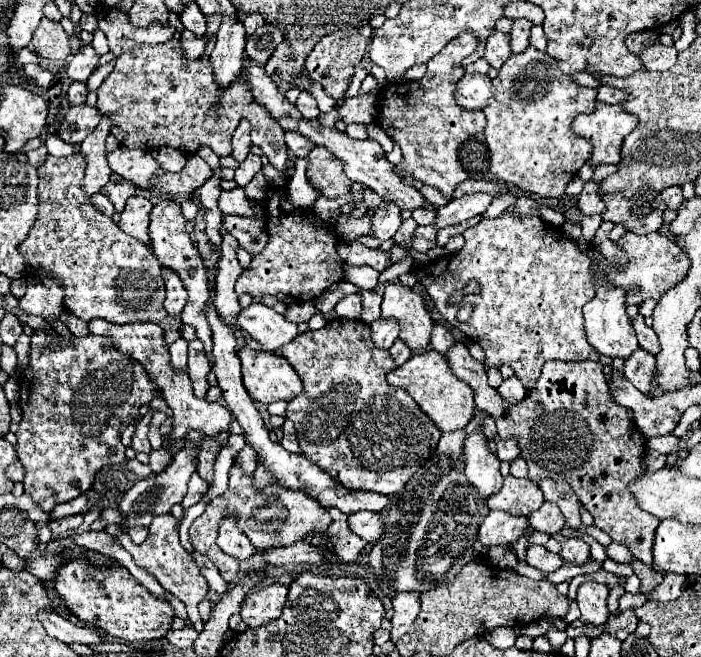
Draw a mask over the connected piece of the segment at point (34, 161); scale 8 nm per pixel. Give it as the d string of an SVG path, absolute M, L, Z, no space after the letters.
M42 144L37 149L27 152L26 155L28 156L30 164L38 168L45 162L48 152L45 145Z

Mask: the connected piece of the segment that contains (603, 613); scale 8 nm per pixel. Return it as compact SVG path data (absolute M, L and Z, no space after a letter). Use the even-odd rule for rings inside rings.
M584 582L578 588L576 596L576 604L582 612L580 620L592 626L602 626L608 620L606 598L608 598L608 586L596 582Z

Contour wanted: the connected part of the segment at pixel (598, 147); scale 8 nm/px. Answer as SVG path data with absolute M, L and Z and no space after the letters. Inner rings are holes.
M596 104L592 114L580 114L572 122L576 136L586 138L592 144L592 154L588 164L618 164L620 146L626 134L636 128L636 116L626 114L622 106Z

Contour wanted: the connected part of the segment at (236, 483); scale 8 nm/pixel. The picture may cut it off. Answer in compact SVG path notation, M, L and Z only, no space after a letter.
M234 464L230 470L230 486L228 492L216 500L212 500L206 506L206 512L196 518L190 526L190 544L194 550L200 554L208 556L220 570L222 578L226 582L232 582L238 572L240 572L239 561L236 558L225 555L216 544L216 534L218 534L218 524L224 518L224 514L236 514L240 530L254 542L256 550L268 550L268 548L278 548L278 546L290 546L292 542L306 540L310 536L324 536L332 524L330 514L318 506L318 502L312 502L306 494L300 494L298 490L284 490L282 486L270 484L266 490L258 492L252 488L252 478L244 476L242 470Z

